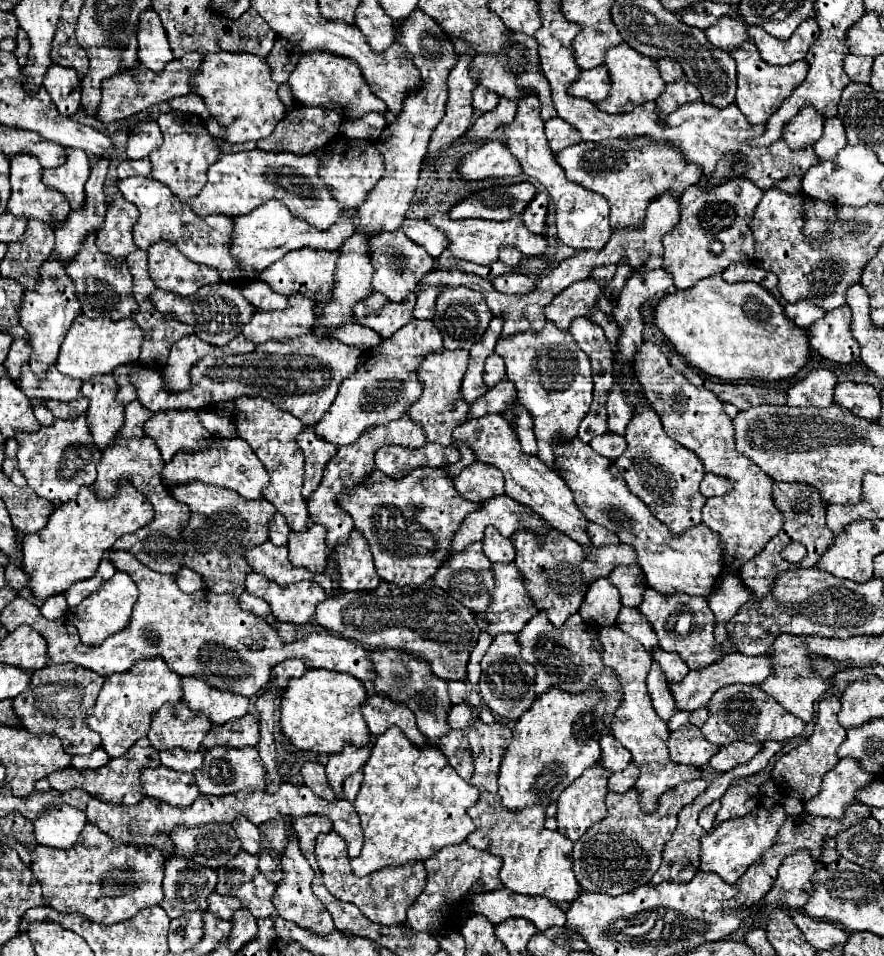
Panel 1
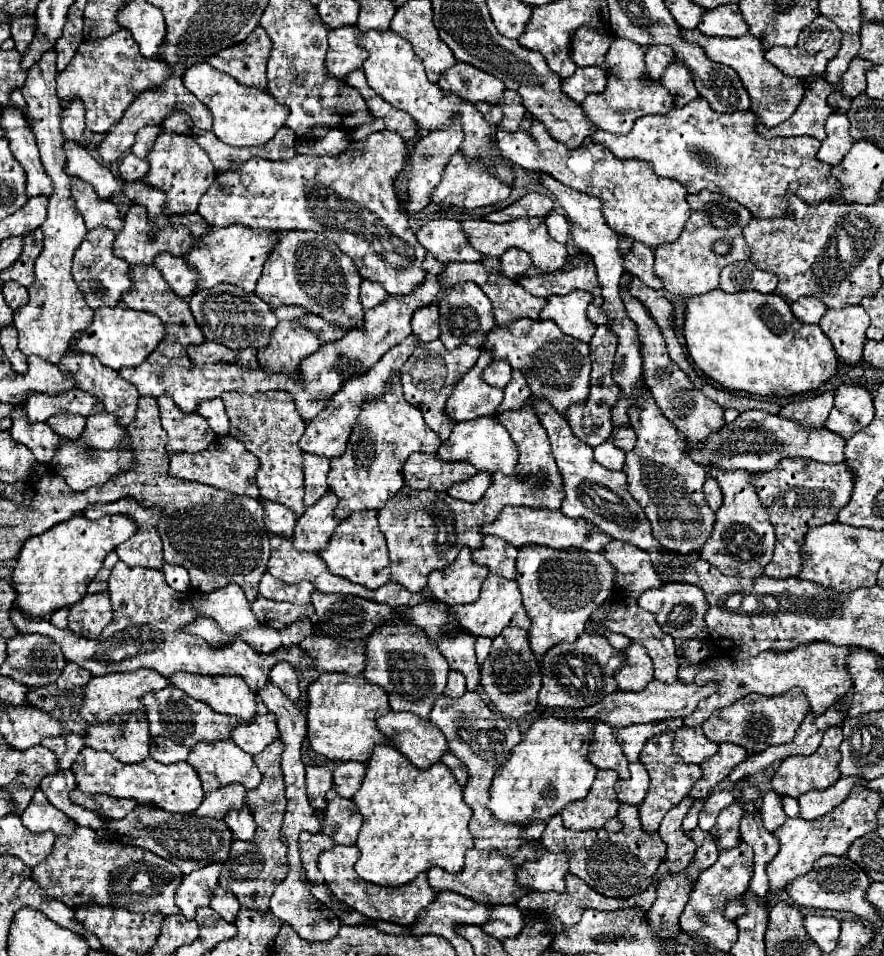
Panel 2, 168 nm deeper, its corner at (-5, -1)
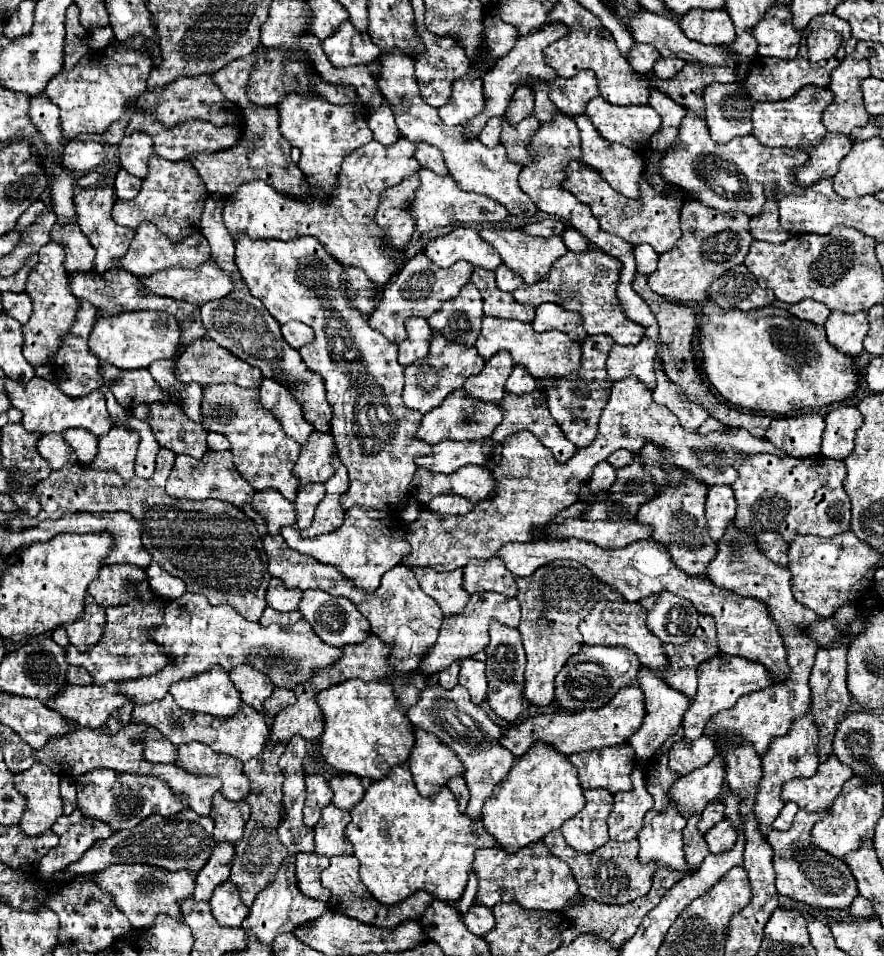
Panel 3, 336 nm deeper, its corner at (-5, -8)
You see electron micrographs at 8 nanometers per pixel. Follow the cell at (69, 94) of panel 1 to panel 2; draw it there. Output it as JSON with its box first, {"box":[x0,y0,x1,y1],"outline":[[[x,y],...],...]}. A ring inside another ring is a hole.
{"box":[61,100,85,144],"outline":[[[71,100],[67,102],[67,106],[63,106],[61,130],[65,140],[73,140],[81,144],[83,130],[85,130],[85,108],[81,100]]]}

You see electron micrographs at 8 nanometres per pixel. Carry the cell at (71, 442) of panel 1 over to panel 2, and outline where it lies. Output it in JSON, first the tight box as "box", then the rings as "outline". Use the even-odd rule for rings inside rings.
{"box":[49,412,133,492],"outline":[[[109,412],[87,416],[87,424],[85,424],[85,430],[81,432],[81,436],[77,440],[65,440],[65,450],[57,450],[55,458],[61,458],[63,462],[55,464],[55,460],[53,460],[49,464],[49,470],[63,476],[63,480],[75,492],[83,492],[93,486],[101,486],[111,476],[125,472],[133,466],[133,458],[131,458],[129,446],[125,442],[125,428],[119,426],[115,416]]]}

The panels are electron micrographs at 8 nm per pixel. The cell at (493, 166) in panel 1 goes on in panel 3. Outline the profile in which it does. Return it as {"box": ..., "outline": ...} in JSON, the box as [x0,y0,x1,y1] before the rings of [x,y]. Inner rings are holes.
{"box":[409,169,509,235],"outline":[[[421,169],[419,173],[419,191],[415,191],[411,203],[409,203],[409,211],[415,219],[415,233],[423,235],[435,227],[445,227],[445,225],[473,225],[473,223],[497,223],[503,221],[509,213],[507,209],[489,199],[487,195],[479,195],[479,193],[467,193],[463,191],[453,179],[451,175],[435,175],[429,169]]]}

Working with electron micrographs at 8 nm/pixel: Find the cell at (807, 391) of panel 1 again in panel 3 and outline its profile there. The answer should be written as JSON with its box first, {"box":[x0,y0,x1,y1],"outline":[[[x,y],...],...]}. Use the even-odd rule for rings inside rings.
{"box":[765,413,825,457],"outline":[[[803,413],[797,417],[781,417],[773,419],[765,439],[775,443],[781,451],[789,457],[811,457],[817,455],[821,449],[821,435],[823,435],[825,419],[817,413]]]}

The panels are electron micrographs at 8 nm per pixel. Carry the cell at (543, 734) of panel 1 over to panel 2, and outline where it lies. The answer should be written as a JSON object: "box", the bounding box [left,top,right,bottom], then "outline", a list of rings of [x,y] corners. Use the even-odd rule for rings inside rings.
{"box":[489,712,597,824],"outline":[[[549,712],[541,714],[513,748],[511,758],[493,776],[489,800],[493,816],[501,822],[529,824],[533,820],[547,820],[569,802],[585,798],[597,774],[597,768],[587,760],[593,728],[595,724],[587,724],[587,720],[567,720]]]}

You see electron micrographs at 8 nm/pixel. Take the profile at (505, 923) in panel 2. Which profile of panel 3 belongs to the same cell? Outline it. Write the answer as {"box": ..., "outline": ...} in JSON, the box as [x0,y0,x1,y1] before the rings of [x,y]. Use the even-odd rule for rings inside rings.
{"box":[461,905,495,935],"outline":[[[471,905],[471,909],[461,915],[461,919],[473,935],[485,935],[495,927],[495,917],[491,909],[483,905]]]}

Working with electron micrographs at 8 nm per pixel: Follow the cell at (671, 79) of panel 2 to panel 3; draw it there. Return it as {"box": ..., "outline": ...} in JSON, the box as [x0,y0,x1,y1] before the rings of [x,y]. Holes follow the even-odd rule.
{"box":[653,57,685,79],"outline":[[[661,57],[655,67],[653,67],[653,73],[655,77],[659,79],[671,79],[675,73],[681,71],[681,67],[685,65],[683,59],[675,59],[675,57]]]}

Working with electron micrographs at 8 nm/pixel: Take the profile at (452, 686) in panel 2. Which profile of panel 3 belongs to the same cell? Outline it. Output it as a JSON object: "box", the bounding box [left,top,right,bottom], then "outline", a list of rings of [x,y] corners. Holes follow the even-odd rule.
{"box":[437,663,461,689],"outline":[[[453,663],[451,667],[447,667],[447,669],[443,669],[437,677],[439,677],[439,685],[441,687],[445,687],[445,689],[451,689],[451,687],[455,687],[459,681],[457,681],[457,677],[459,677],[459,669],[461,669],[461,665],[459,663]]]}

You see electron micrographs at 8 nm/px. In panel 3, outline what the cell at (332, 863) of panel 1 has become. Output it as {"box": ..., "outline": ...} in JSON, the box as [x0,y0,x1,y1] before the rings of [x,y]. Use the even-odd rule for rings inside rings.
{"box":[321,855,433,929],"outline":[[[353,855],[351,857],[331,857],[331,865],[321,873],[321,883],[323,883],[323,887],[327,887],[331,891],[331,899],[329,899],[331,911],[357,919],[365,925],[381,927],[381,929],[393,929],[405,921],[417,921],[433,901],[433,897],[427,895],[425,891],[417,891],[415,895],[407,897],[403,903],[397,903],[391,907],[381,905],[379,901],[371,899],[367,887],[359,879],[359,861]]]}

